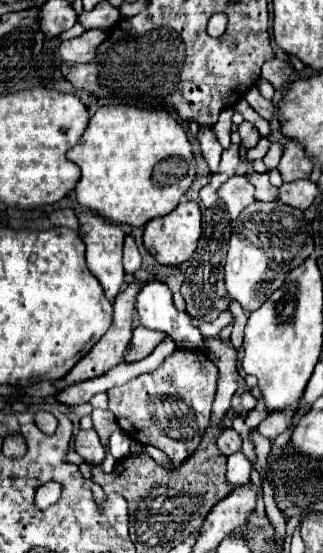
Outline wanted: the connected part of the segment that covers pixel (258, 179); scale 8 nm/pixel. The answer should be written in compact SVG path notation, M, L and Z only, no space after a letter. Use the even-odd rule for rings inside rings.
M253 172L247 180L255 186L255 200L261 200L261 202L275 202L277 200L277 188L271 186L267 172L265 174Z

